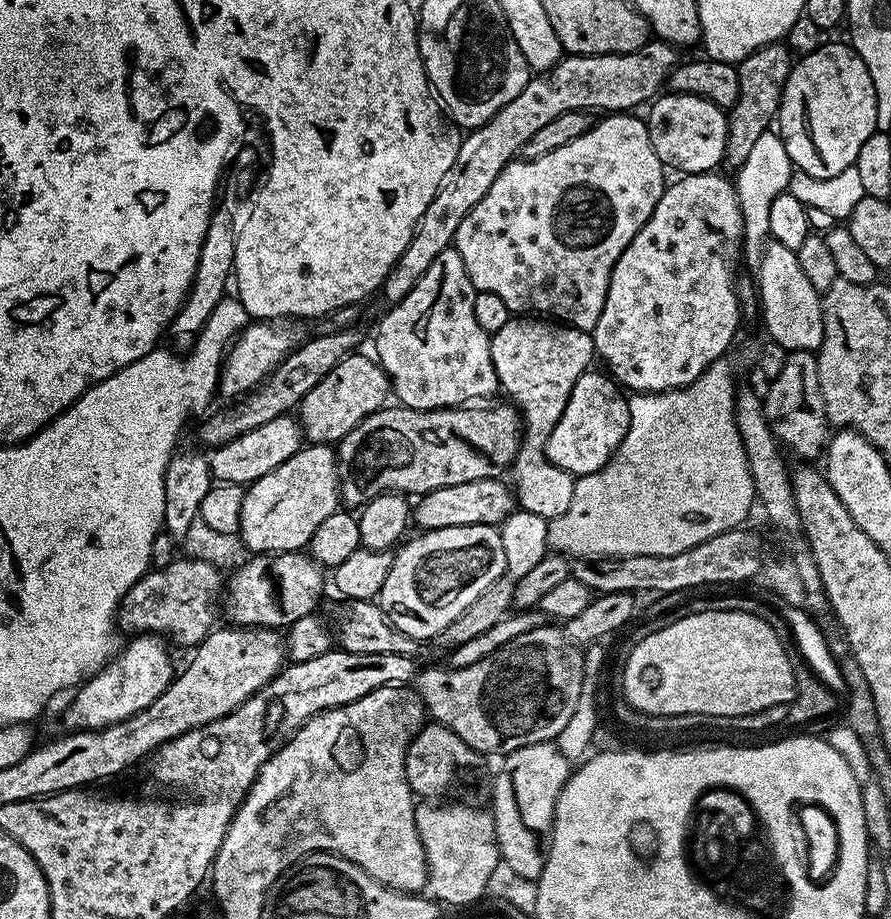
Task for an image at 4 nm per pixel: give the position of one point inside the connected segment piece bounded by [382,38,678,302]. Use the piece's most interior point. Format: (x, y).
(607, 83)

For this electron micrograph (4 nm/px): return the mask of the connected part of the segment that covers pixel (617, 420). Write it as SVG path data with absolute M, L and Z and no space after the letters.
M586 371L575 382L566 409L563 410L557 426L554 426L544 451L552 465L577 477L588 476L604 468L630 426L627 395L607 373L600 372Z

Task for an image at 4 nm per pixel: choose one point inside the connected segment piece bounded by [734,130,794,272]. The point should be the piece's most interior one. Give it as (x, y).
(766, 173)

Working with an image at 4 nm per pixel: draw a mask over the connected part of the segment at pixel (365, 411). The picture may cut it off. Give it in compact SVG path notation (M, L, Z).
M350 354L338 362L338 366L334 366L334 370L330 370L330 374L326 374L326 378L322 378L322 382L318 382L300 403L298 419L303 439L308 444L339 444L354 426L358 426L358 422L389 403L390 381L383 368L371 355L356 355Z

